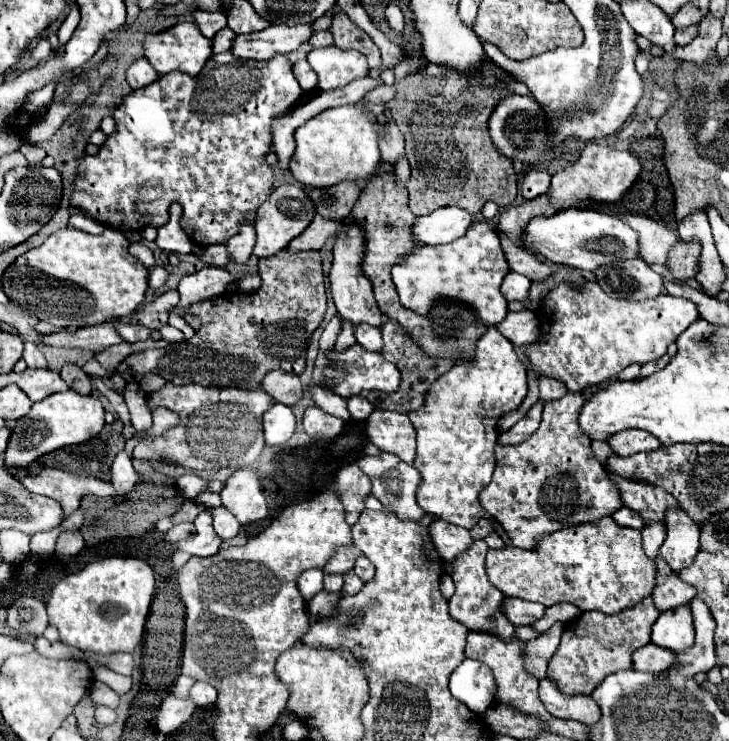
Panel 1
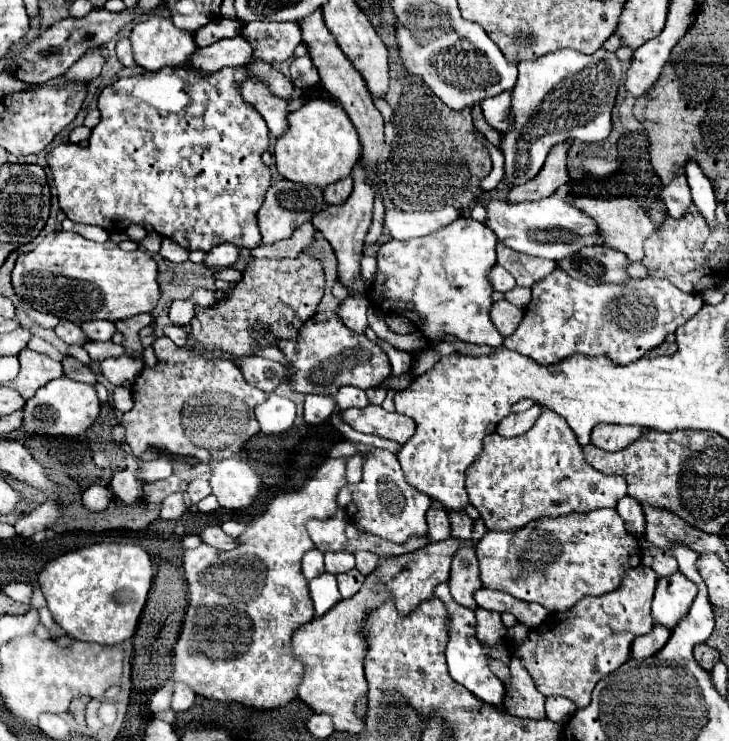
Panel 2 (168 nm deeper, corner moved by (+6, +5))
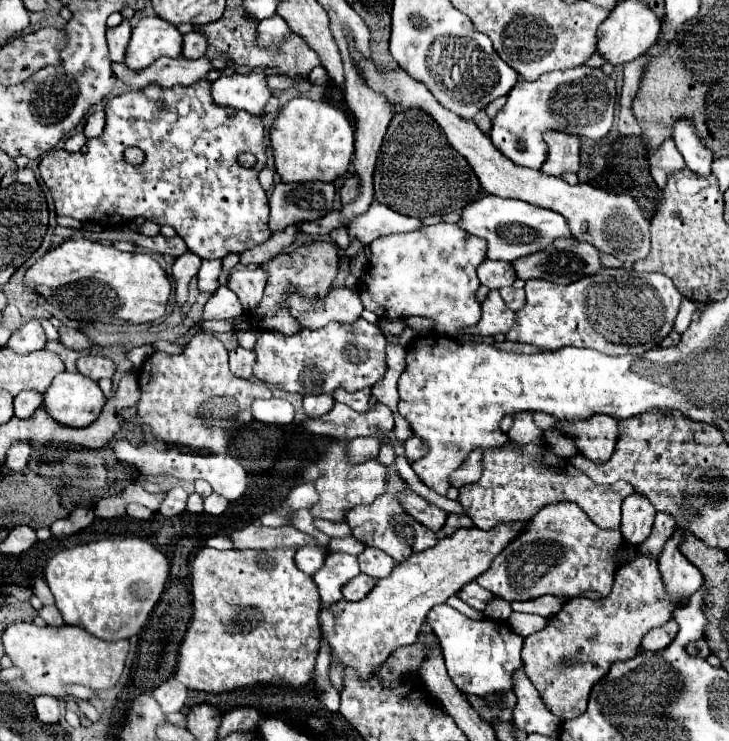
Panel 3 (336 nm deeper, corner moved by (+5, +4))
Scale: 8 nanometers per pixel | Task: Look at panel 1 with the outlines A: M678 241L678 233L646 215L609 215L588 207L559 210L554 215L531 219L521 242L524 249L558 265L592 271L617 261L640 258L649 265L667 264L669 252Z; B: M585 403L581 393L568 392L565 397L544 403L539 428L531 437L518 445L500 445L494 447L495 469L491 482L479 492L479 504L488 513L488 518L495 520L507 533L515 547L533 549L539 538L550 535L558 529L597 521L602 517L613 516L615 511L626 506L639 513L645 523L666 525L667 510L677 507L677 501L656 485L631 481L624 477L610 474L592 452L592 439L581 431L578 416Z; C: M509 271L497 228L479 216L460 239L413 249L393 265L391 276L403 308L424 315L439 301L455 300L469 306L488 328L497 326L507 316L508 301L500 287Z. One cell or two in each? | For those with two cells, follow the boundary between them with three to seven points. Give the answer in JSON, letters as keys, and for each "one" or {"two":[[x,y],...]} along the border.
{"A":{"two":[[616,215],[636,233],[639,257]]},"B":{"two":[[609,473],[607,475],[618,488],[619,498],[623,506]]},"C":"one"}

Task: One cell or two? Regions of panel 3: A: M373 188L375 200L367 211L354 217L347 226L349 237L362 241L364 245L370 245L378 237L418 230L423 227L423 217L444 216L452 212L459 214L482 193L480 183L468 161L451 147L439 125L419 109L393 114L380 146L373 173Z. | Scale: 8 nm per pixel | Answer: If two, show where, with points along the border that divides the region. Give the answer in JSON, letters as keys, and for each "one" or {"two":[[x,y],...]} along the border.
{"A":{"two":[[375,201],[385,204],[402,214],[420,218]]}}

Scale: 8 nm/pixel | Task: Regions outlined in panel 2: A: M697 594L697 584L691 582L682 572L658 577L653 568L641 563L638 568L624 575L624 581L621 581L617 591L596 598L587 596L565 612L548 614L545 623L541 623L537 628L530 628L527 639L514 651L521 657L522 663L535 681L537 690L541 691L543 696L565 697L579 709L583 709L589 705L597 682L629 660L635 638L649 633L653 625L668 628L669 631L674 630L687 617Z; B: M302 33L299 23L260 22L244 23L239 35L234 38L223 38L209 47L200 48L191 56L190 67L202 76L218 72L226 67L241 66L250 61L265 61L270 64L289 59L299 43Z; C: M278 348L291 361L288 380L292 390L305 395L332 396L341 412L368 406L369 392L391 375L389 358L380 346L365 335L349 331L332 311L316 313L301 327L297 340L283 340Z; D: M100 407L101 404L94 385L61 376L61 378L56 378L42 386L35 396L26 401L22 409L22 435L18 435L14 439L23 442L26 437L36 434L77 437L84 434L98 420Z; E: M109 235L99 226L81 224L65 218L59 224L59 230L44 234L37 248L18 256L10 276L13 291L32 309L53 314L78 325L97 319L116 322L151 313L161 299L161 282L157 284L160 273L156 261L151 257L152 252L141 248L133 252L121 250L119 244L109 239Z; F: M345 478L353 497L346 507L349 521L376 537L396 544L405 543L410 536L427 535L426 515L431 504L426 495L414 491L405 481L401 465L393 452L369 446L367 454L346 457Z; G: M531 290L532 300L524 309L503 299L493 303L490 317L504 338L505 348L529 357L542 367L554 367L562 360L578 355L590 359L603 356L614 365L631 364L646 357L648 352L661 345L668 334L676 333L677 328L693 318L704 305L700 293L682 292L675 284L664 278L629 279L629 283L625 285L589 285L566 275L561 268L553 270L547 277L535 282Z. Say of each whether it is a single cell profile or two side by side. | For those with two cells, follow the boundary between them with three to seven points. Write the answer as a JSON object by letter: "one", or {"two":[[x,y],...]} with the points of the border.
{"A":{"two":[[658,577],[651,602],[653,624]]},"B":{"two":[[240,34],[246,37],[255,47],[252,60]]},"C":{"two":[[368,392],[355,386],[342,386],[334,396]]},"D":"one","E":{"two":[[59,228],[75,231],[94,241],[102,242],[108,239]]},"F":{"two":[[364,454],[361,462],[360,479],[356,483],[348,485]]},"G":{"two":[[524,309],[522,320],[504,339]]}}

